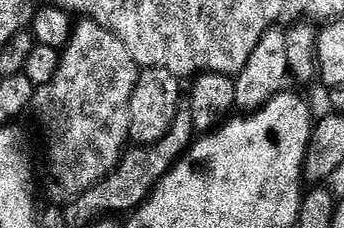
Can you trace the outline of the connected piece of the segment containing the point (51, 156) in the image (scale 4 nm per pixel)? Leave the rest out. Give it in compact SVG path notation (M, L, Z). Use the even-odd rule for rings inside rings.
M93 20L79 23L73 27L69 42L61 51L62 63L56 76L47 86L35 89L32 107L32 114L38 117L38 126L46 141L46 190L52 201L61 204L69 204L88 192L122 161L122 149L128 146L130 137L130 101L140 73L138 63L113 32Z

